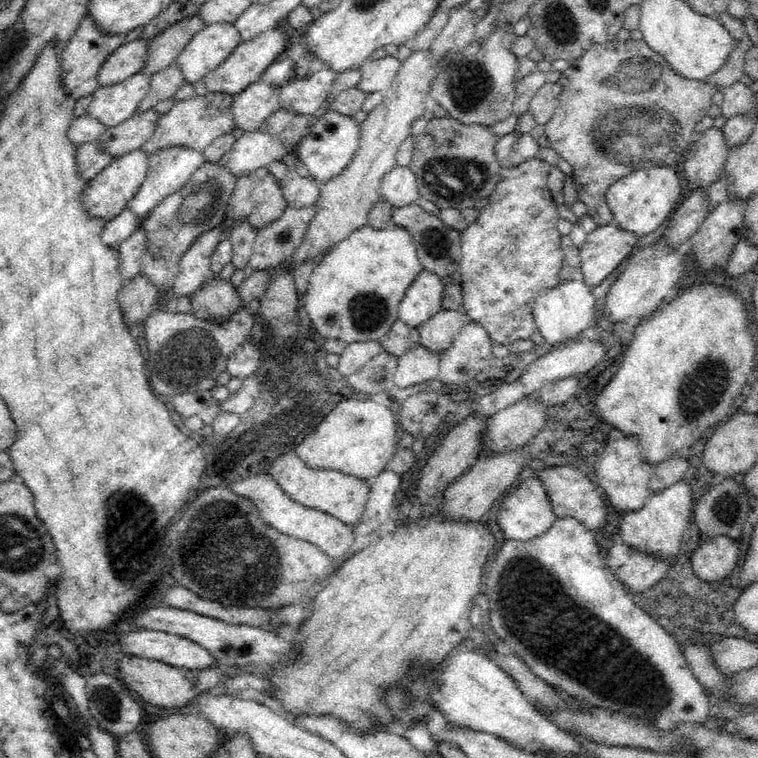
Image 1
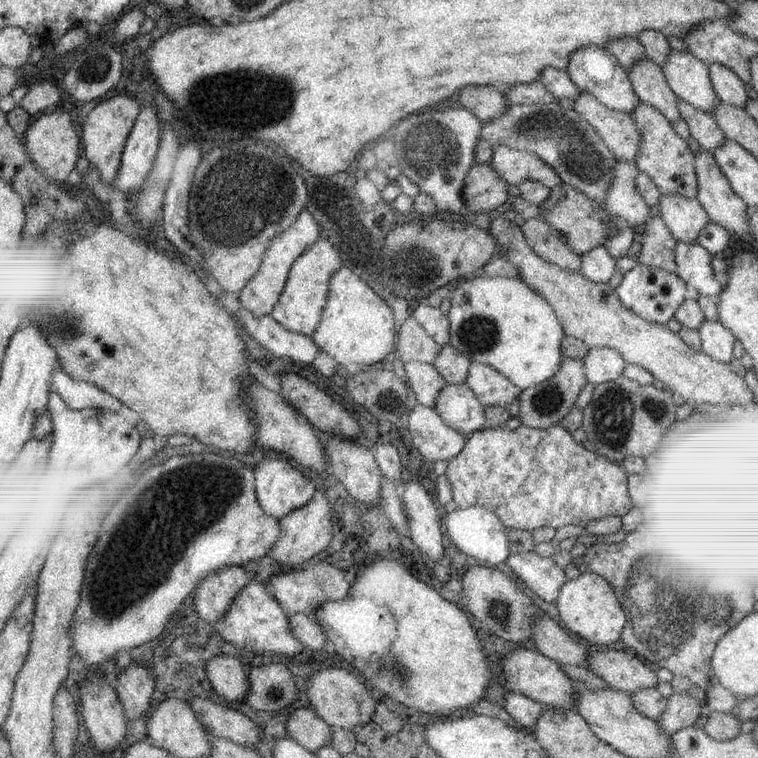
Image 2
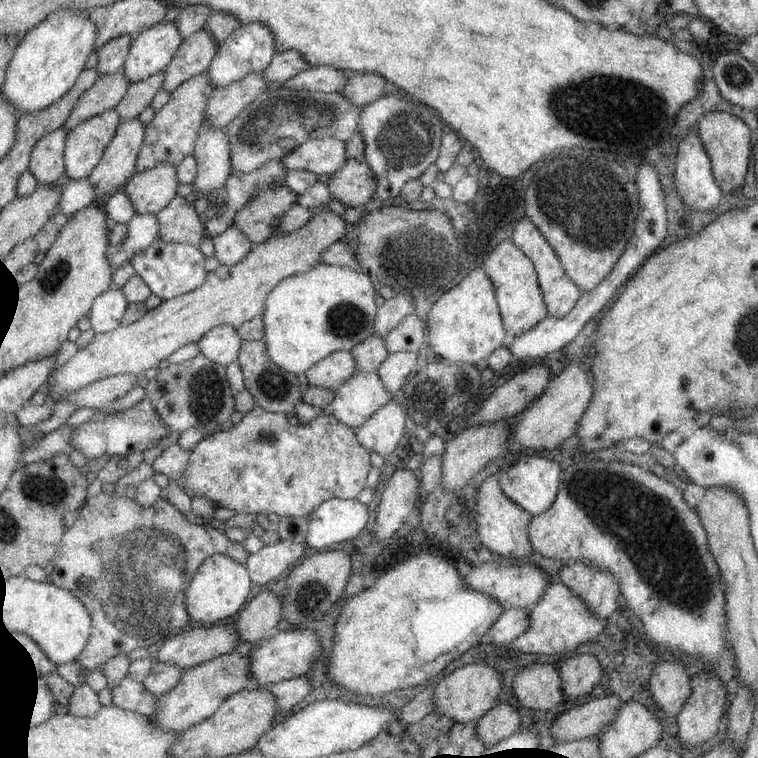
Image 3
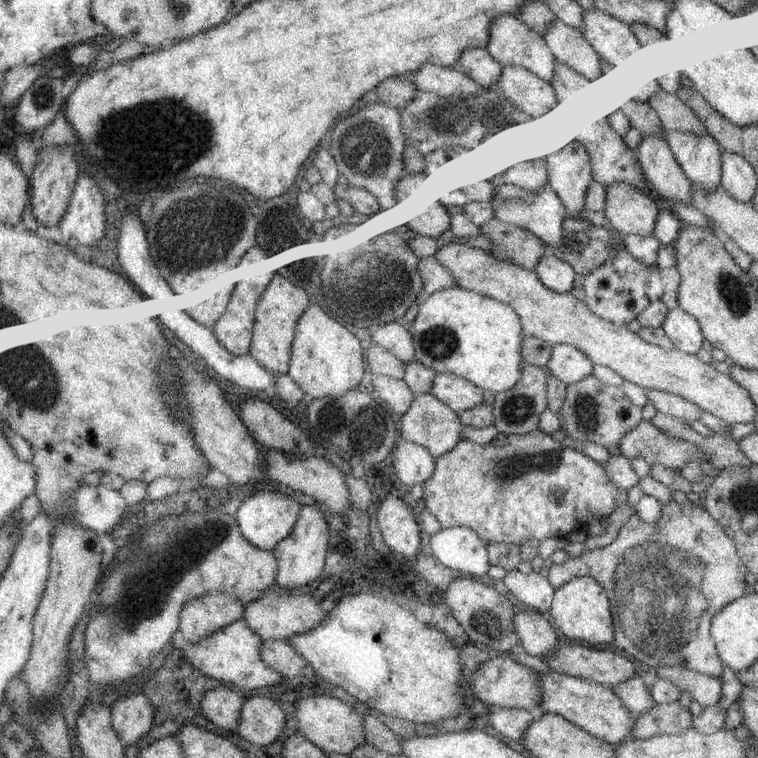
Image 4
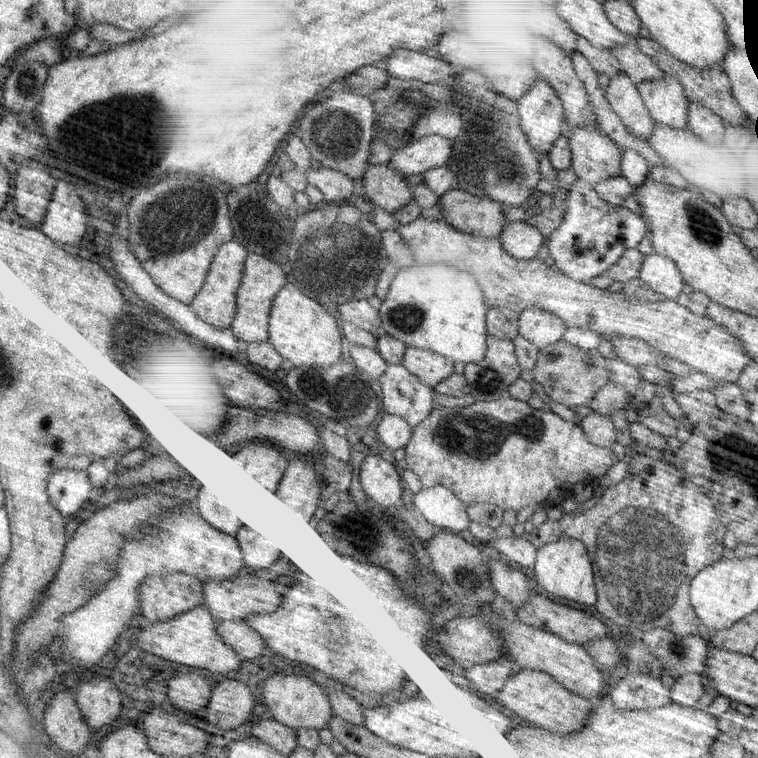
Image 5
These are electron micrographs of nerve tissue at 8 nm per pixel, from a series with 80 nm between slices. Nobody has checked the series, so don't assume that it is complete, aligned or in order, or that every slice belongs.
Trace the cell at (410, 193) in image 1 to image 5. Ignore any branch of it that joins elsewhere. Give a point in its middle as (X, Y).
(542, 329)

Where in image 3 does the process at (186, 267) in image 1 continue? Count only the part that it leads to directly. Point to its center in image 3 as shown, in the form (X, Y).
(325, 156)

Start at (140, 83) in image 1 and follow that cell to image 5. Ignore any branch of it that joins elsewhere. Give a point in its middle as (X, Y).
(583, 14)

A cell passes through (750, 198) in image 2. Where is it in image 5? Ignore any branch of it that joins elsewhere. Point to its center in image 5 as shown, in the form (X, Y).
(664, 98)

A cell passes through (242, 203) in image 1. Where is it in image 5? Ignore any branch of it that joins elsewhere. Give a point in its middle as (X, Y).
(468, 215)

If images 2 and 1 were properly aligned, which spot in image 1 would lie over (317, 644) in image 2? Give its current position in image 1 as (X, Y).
(678, 474)

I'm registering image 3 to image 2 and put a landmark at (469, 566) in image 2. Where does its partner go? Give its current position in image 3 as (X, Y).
(339, 555)

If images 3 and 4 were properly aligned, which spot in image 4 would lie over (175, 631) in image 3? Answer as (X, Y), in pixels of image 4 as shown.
(628, 651)

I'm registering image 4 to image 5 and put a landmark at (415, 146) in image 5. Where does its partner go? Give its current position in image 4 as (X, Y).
(434, 159)

